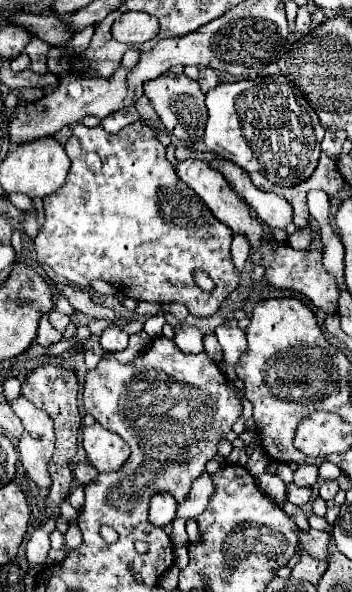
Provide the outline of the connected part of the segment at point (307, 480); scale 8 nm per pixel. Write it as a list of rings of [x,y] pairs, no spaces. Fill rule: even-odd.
[[[299,466],[295,470],[295,484],[297,486],[313,486],[319,480],[319,468],[317,466]]]

